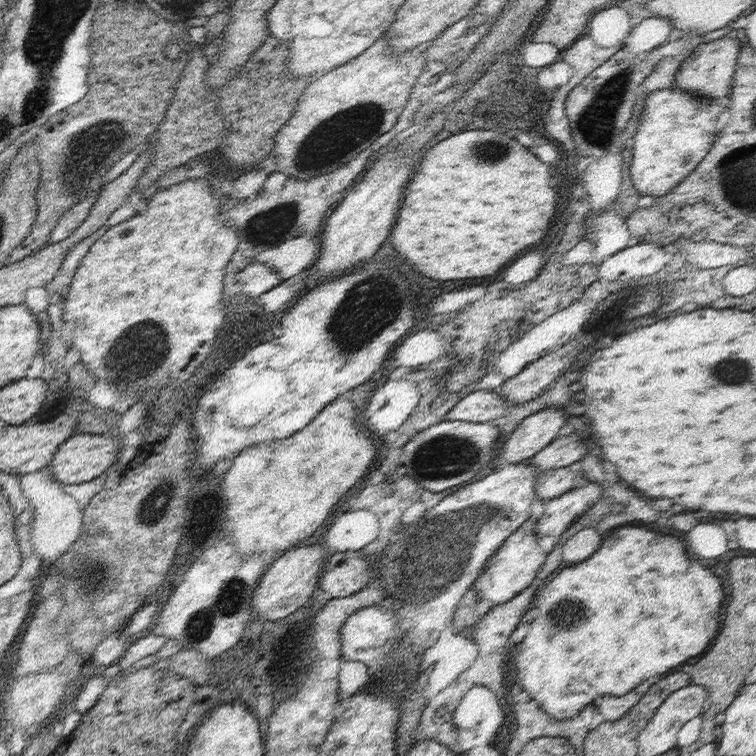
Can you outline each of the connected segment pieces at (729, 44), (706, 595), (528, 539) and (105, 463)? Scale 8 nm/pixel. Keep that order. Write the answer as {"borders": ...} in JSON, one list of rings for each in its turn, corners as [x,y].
{"borders":[[[[720,38],[706,43],[700,43],[680,65],[676,73],[674,87],[689,92],[691,95],[726,101],[731,92],[731,84],[741,51],[738,38]]],[[[634,526],[618,528],[610,538],[606,538],[602,542],[598,552],[594,552],[588,560],[584,560],[572,568],[557,570],[546,582],[548,584],[543,589],[544,600],[536,606],[540,612],[532,620],[528,633],[518,645],[516,670],[518,670],[517,678],[521,684],[523,696],[536,701],[539,707],[548,713],[548,716],[556,720],[576,716],[585,709],[585,706],[595,702],[594,698],[597,698],[597,695],[622,696],[636,688],[643,679],[662,675],[668,670],[672,670],[674,666],[683,666],[688,658],[704,652],[704,648],[712,642],[712,638],[718,634],[718,628],[720,628],[720,610],[722,610],[722,600],[724,600],[724,588],[722,588],[718,576],[710,568],[704,568],[698,560],[692,560],[686,554],[682,540],[678,540],[674,536],[660,536],[656,540],[654,532],[650,532],[646,528],[634,528]]],[[[526,520],[520,528],[514,531],[512,536],[509,536],[502,543],[502,546],[494,553],[494,556],[488,559],[473,584],[475,589],[478,590],[478,599],[480,601],[488,600],[490,606],[498,606],[512,601],[519,592],[530,586],[547,557],[547,553],[537,543],[536,527],[537,520]]],[[[86,429],[82,433],[74,434],[58,446],[58,452],[54,454],[49,465],[52,467],[50,473],[59,483],[78,484],[92,480],[106,469],[111,469],[117,462],[120,454],[119,442],[113,433],[94,434]]]]}

